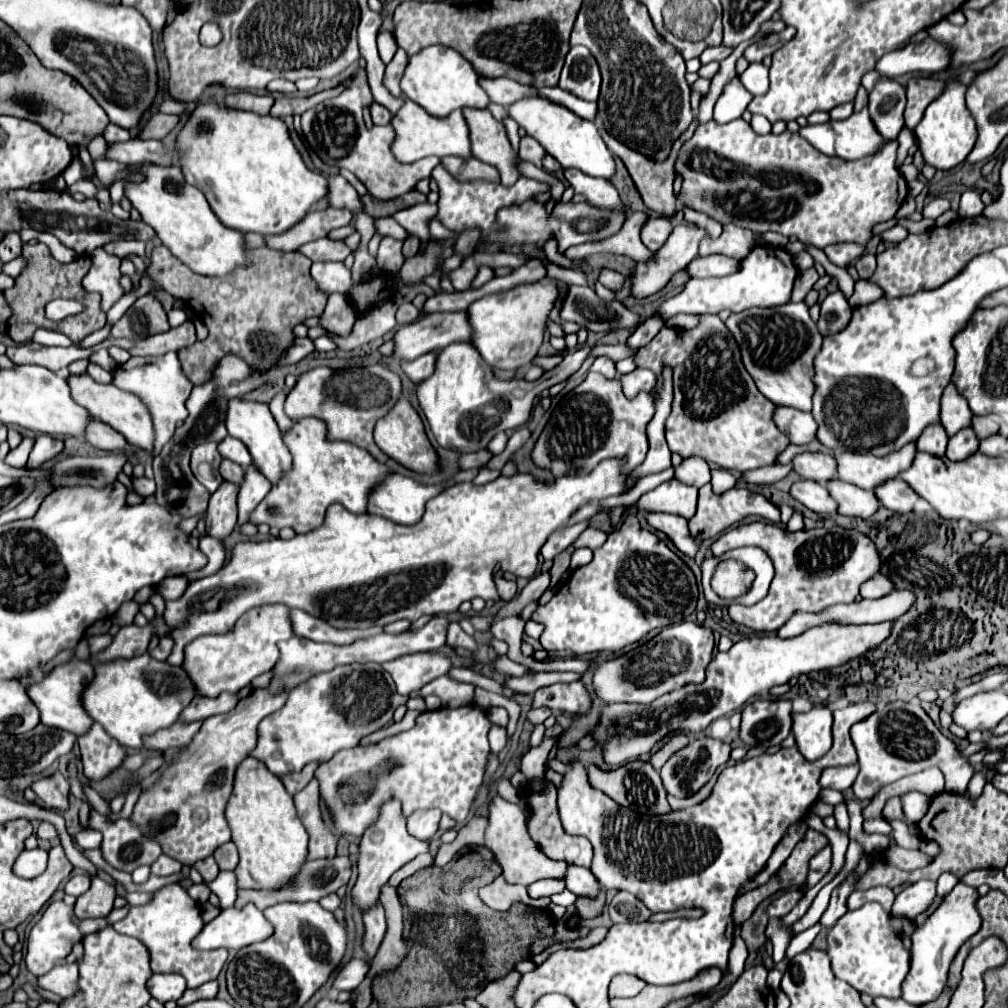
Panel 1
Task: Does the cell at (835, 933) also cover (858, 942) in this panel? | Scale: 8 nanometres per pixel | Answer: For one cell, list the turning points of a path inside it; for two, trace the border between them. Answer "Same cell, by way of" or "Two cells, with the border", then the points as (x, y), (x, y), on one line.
Same cell, by way of (842, 937)

